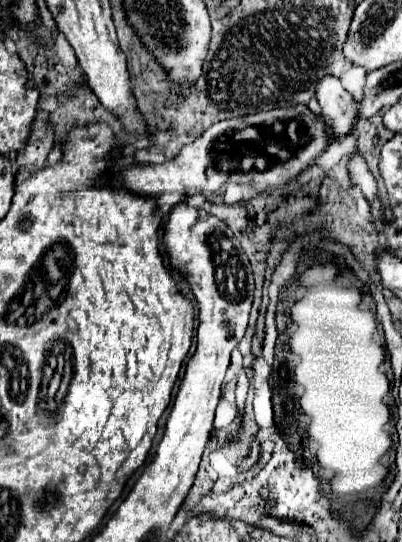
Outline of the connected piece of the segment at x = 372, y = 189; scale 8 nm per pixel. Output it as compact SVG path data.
M355 154L355 156L349 160L349 174L351 174L353 184L359 184L361 190L363 190L363 194L365 194L365 198L369 200L371 218L381 220L383 210L381 210L381 202L379 202L379 198L377 198L375 178L373 178L371 172L367 170L367 164L365 164L365 160L363 160L359 154Z

